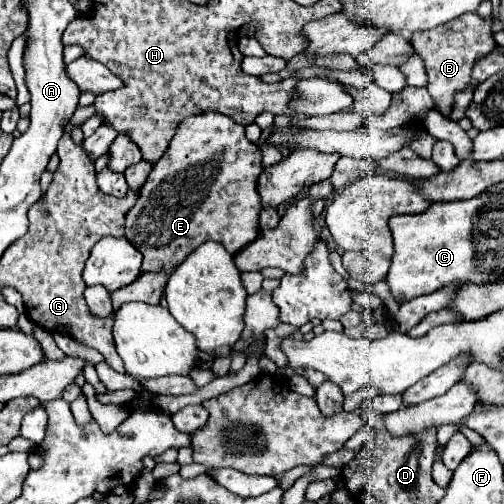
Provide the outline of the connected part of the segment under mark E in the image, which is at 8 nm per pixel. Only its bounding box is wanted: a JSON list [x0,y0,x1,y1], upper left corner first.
[125,112,261,276]

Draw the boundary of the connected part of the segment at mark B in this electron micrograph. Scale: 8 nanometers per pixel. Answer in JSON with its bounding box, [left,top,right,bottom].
[411,12,495,114]

